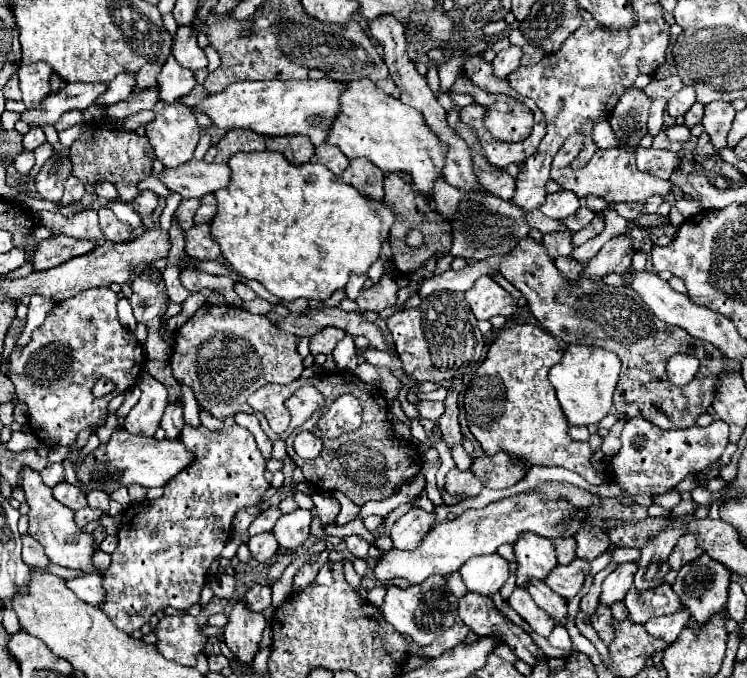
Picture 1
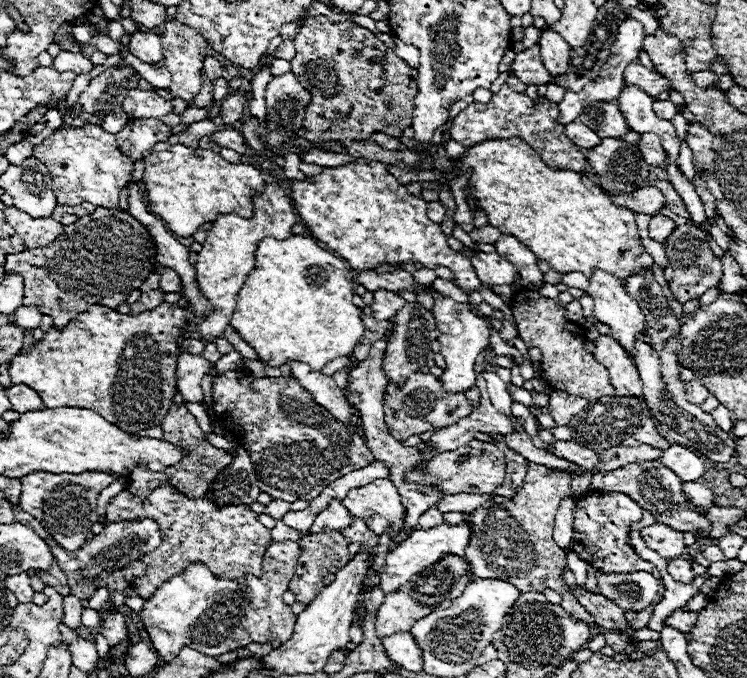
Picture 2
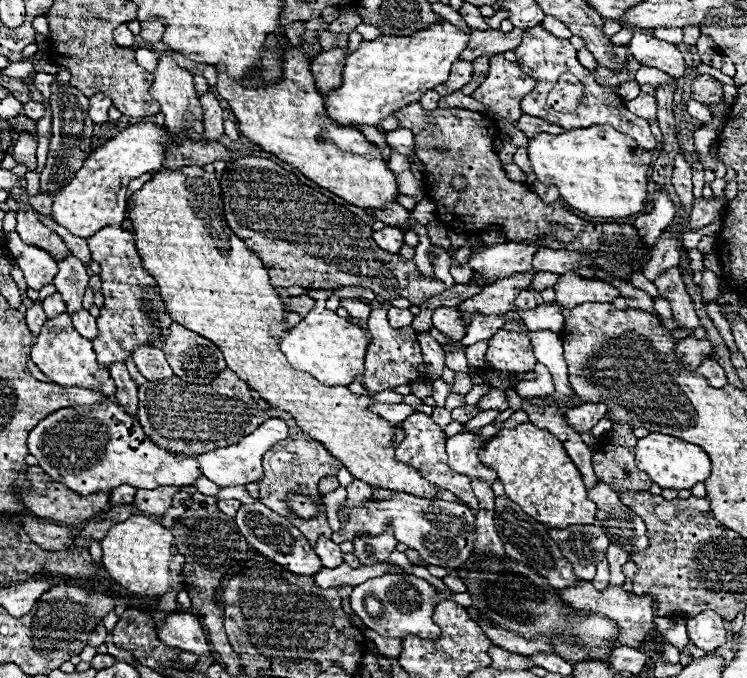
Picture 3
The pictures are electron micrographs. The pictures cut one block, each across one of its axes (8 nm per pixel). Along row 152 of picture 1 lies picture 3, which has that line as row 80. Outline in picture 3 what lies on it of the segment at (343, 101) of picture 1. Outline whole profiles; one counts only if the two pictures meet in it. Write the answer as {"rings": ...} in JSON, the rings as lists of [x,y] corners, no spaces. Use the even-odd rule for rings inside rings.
{"rings":[[[438,20],[412,36],[380,36],[376,40],[362,40],[358,50],[346,58],[342,86],[324,96],[328,116],[332,116],[340,126],[378,126],[404,104],[418,102],[426,90],[448,80],[452,62],[460,60],[460,54],[468,46],[468,36],[470,28],[460,30],[448,20]]]}

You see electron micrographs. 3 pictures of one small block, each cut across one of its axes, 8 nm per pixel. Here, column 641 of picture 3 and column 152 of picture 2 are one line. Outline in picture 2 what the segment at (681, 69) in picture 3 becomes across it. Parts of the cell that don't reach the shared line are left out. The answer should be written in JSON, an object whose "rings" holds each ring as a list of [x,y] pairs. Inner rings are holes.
{"rings":[[[136,32],[130,34],[130,44],[128,50],[140,58],[142,62],[148,64],[156,64],[162,56],[162,44],[160,44],[160,36],[152,34],[152,32]]]}

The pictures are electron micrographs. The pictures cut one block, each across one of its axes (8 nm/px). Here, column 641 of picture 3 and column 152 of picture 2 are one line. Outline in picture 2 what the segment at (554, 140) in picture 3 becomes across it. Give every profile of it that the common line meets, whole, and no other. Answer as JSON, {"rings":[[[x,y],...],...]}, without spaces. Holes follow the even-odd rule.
{"rings":[[[156,142],[144,154],[144,198],[148,208],[166,222],[178,236],[192,236],[198,226],[212,222],[220,212],[236,212],[252,216],[252,190],[262,188],[266,182],[262,174],[248,164],[230,164],[220,154],[184,144]]]}

